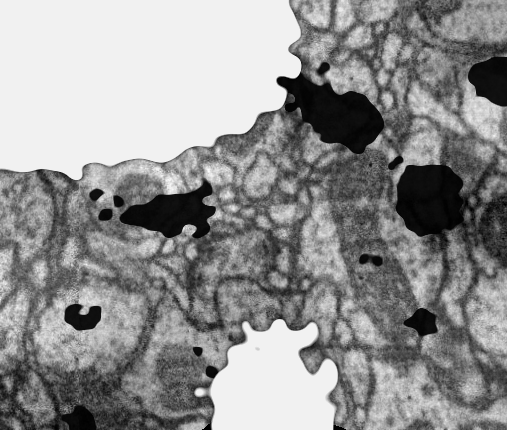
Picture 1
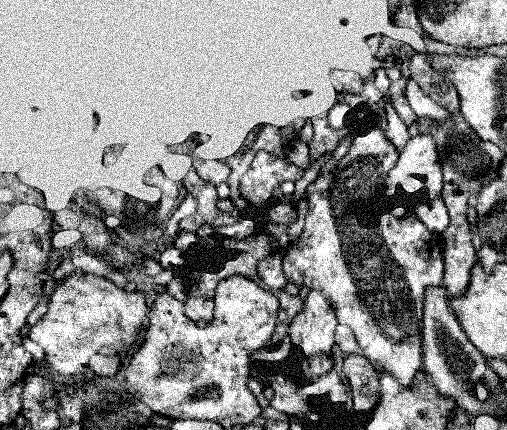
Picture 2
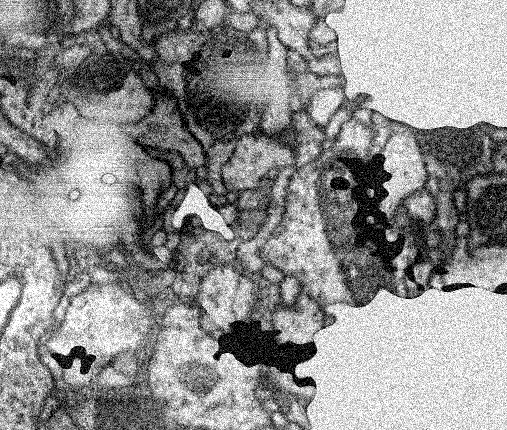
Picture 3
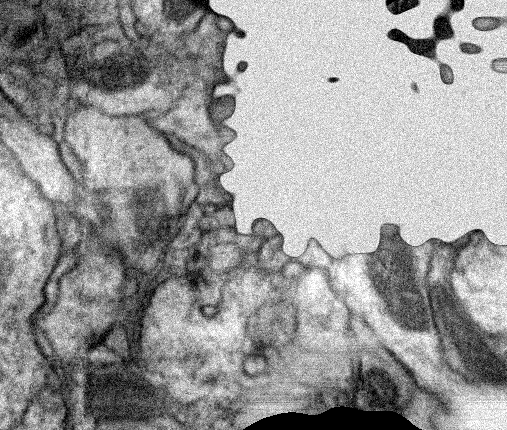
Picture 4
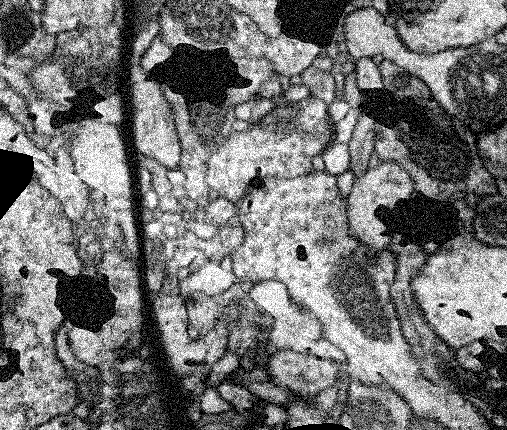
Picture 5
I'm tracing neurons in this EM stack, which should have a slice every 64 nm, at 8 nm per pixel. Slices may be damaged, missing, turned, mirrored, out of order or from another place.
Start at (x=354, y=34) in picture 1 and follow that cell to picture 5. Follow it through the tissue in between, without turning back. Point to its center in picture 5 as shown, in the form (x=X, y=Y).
(x=199, y=23)

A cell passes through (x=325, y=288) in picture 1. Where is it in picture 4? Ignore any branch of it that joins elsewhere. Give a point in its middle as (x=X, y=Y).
(x=324, y=340)

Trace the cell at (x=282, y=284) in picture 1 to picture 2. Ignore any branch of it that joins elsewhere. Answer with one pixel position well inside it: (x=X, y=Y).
(x=270, y=269)

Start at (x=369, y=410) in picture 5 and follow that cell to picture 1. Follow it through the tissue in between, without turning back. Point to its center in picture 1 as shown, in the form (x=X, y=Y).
(x=357, y=371)

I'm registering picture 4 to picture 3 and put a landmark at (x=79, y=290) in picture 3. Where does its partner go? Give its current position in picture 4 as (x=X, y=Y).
(x=69, y=266)

